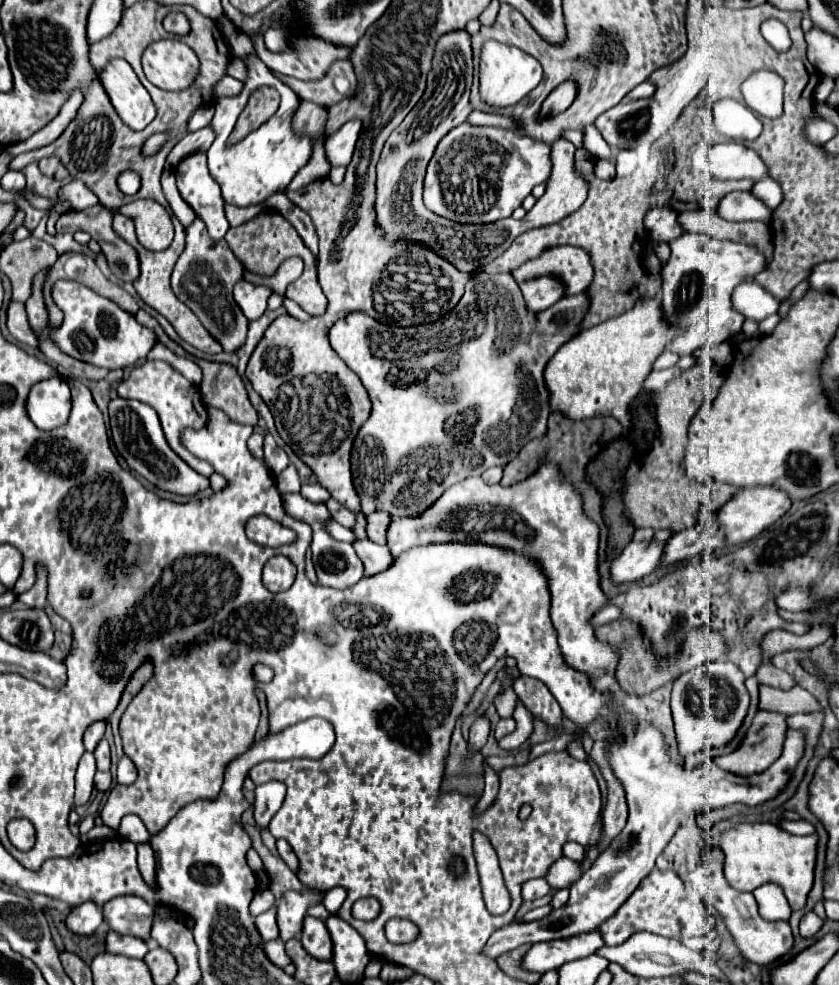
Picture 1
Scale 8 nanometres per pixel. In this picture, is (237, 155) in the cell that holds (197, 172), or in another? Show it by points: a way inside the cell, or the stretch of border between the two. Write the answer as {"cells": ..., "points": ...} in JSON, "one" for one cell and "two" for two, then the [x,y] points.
{"cells":"two","points":[[206,152],[208,157],[208,168],[211,177],[213,177],[213,179],[219,184],[224,204]]}

